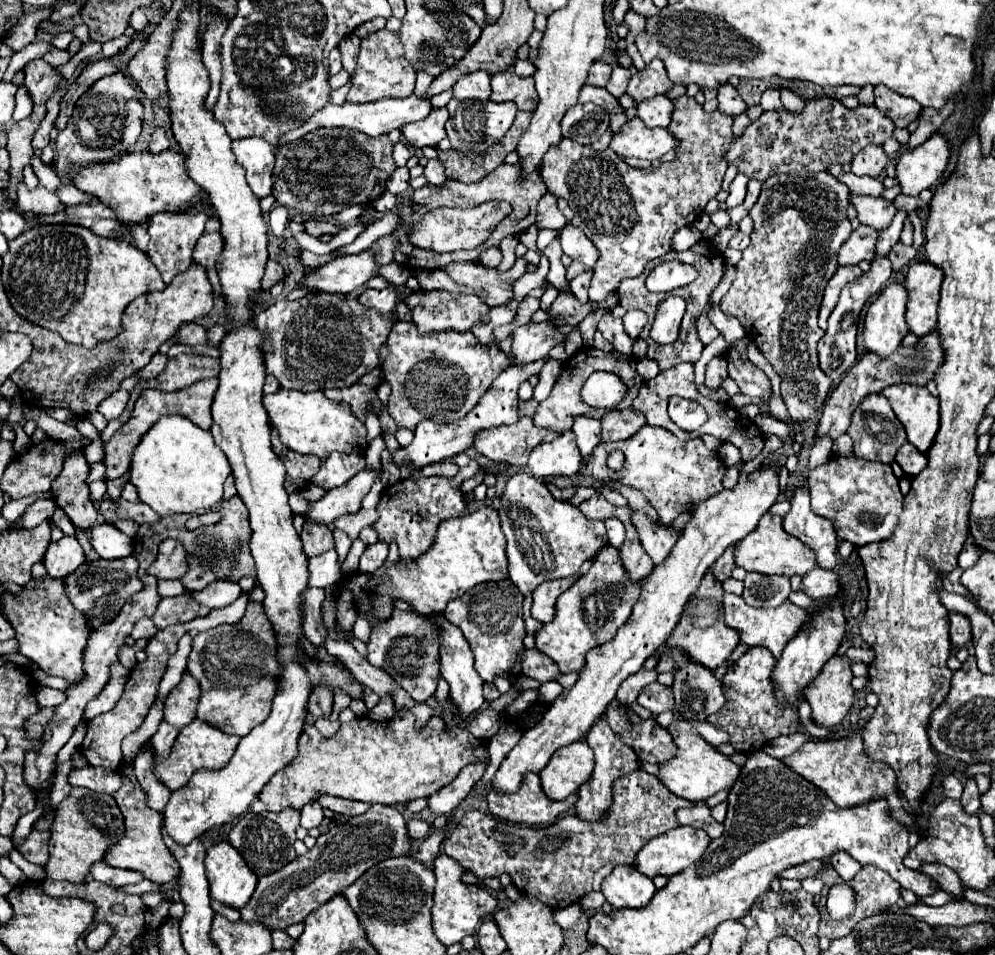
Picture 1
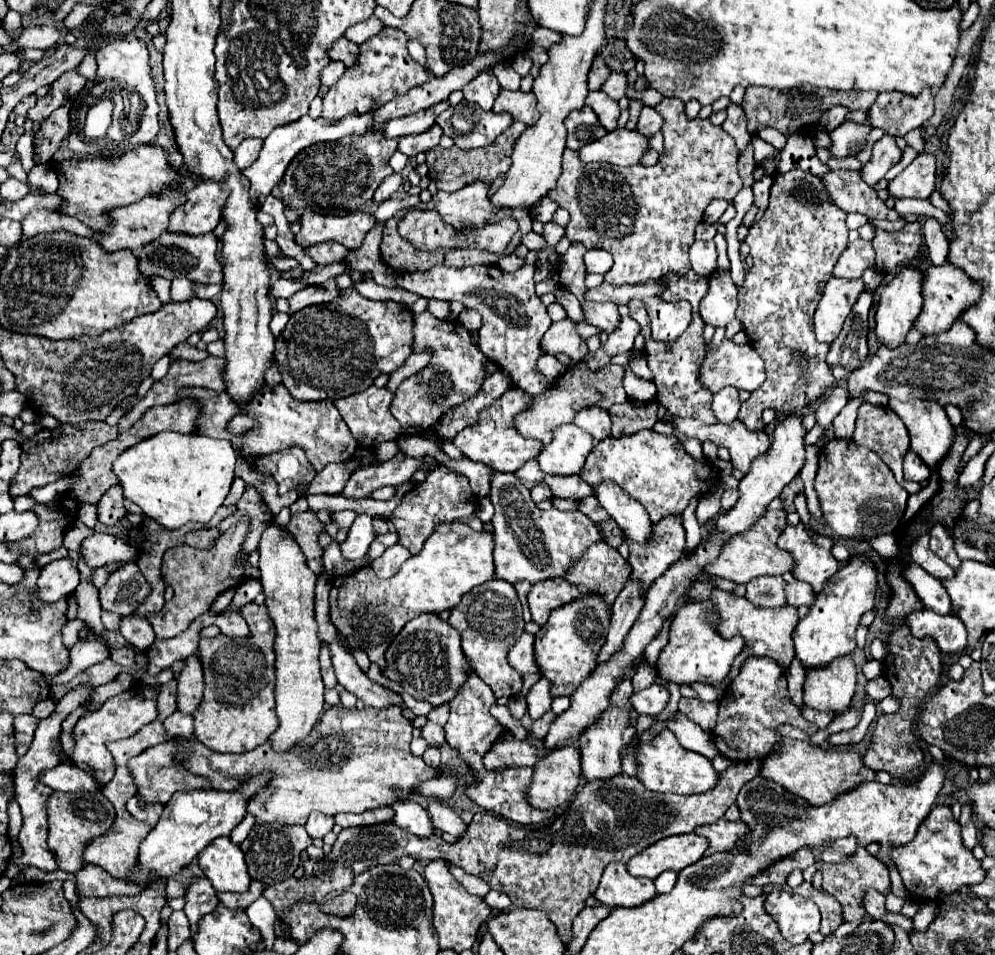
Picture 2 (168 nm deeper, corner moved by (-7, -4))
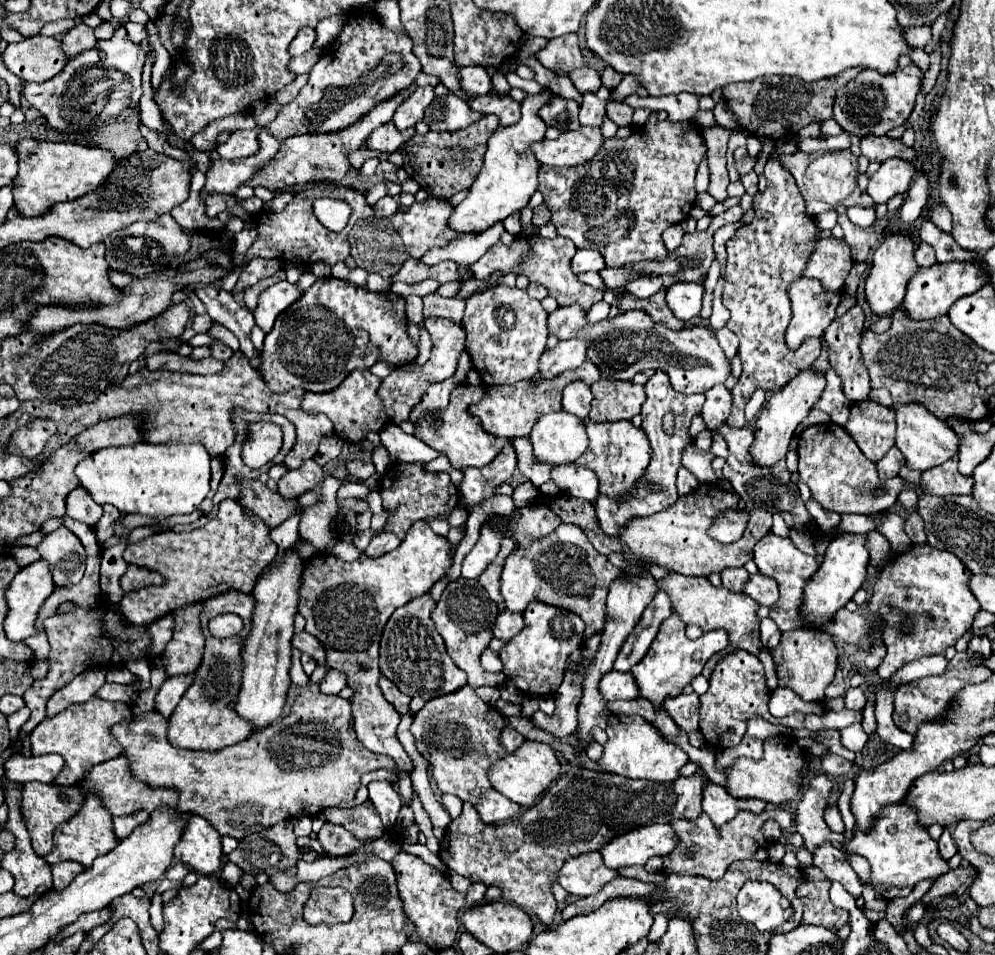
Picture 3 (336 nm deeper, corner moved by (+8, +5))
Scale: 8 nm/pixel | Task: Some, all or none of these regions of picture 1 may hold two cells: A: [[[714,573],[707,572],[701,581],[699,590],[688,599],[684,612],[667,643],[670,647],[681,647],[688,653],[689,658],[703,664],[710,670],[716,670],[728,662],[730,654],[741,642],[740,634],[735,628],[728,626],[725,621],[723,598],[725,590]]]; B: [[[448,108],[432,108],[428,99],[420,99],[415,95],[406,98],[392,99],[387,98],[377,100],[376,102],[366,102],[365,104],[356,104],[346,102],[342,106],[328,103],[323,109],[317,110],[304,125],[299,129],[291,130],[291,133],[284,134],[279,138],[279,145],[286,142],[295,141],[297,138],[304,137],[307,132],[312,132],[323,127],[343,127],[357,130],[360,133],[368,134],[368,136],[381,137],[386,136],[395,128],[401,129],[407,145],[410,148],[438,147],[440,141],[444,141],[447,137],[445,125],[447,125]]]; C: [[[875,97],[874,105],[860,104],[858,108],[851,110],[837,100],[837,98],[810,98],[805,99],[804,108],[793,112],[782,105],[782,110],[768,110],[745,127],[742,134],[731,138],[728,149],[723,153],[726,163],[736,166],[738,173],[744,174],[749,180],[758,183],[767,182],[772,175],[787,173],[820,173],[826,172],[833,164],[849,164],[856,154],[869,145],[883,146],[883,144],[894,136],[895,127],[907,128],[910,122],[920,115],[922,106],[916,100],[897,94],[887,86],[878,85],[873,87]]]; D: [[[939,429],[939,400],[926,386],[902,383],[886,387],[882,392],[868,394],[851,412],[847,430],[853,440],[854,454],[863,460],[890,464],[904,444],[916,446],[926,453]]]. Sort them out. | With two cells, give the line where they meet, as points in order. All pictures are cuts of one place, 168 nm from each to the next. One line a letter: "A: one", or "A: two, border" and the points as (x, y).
A: one
B: two, border (433, 109), (421, 119), (410, 121), (400, 128)
C: two, border (873, 105), (888, 117), (895, 126)
D: two, border (882, 392), (893, 413), (903, 426), (908, 442)

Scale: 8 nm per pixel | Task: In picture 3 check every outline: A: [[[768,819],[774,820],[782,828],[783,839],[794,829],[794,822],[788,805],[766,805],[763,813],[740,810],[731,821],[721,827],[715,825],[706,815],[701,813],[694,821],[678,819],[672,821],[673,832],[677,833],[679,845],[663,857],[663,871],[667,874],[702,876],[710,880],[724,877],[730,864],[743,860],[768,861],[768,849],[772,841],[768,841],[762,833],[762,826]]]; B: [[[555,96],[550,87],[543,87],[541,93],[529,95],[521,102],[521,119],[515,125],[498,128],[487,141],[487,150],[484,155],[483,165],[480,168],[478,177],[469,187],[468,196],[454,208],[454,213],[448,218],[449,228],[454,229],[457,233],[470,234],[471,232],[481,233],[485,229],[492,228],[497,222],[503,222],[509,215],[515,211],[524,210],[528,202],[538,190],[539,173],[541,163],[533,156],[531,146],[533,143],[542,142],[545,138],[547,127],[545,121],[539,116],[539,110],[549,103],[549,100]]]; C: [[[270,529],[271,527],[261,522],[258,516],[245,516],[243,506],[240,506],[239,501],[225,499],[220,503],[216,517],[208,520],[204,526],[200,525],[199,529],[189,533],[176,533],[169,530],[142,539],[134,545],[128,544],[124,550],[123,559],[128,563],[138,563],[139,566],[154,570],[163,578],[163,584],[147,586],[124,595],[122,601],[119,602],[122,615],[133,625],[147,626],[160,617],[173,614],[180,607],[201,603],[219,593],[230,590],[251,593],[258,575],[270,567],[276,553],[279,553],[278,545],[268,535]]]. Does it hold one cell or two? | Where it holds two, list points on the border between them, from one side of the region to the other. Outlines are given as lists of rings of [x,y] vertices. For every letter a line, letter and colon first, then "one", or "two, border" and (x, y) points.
A: one
B: one
C: one

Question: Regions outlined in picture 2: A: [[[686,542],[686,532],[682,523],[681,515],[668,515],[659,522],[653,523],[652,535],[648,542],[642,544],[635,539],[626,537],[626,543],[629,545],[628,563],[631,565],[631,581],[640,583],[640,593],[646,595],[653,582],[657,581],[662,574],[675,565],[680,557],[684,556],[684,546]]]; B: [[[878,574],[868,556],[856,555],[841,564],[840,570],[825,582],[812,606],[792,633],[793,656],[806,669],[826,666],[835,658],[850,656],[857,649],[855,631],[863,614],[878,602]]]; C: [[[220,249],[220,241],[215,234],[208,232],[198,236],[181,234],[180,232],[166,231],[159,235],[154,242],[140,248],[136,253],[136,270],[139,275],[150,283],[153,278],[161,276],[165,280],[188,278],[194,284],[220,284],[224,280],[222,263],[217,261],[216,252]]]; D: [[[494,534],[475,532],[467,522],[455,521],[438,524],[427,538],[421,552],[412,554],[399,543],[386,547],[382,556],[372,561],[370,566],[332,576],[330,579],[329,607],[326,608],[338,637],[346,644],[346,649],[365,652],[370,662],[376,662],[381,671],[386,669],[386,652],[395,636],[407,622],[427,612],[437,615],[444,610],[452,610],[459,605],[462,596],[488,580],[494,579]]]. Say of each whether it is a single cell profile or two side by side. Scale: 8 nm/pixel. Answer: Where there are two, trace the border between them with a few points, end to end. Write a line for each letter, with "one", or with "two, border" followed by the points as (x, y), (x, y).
A: one
B: one
C: one
D: two, border (412, 555), (394, 574), (387, 578), (379, 577), (369, 566)

